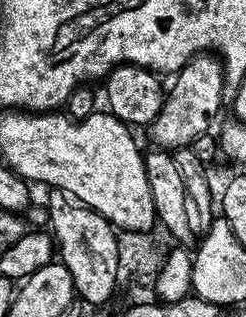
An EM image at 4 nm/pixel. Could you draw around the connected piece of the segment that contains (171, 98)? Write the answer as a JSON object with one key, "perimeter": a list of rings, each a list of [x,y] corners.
{"perimeter":[[[215,55],[193,57],[187,66],[174,74],[172,81],[175,82],[169,85],[161,111],[149,126],[152,139],[163,151],[176,151],[175,149],[181,148],[182,145],[190,146],[201,134],[212,128],[211,120],[218,115],[219,108],[223,105],[223,62]]]}

